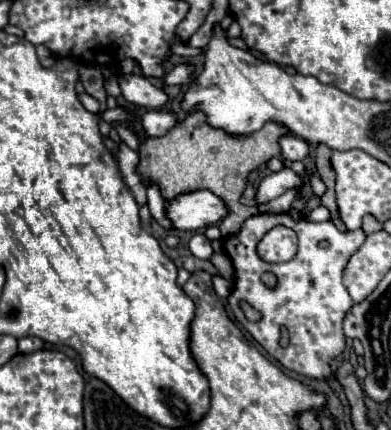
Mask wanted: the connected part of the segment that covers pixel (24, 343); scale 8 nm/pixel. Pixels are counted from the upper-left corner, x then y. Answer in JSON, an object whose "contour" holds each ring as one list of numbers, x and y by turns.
{"contour":[[21,338,19,340,19,352,23,354,29,354,29,352,35,352,35,350,41,350,45,346,45,342,41,338]]}

